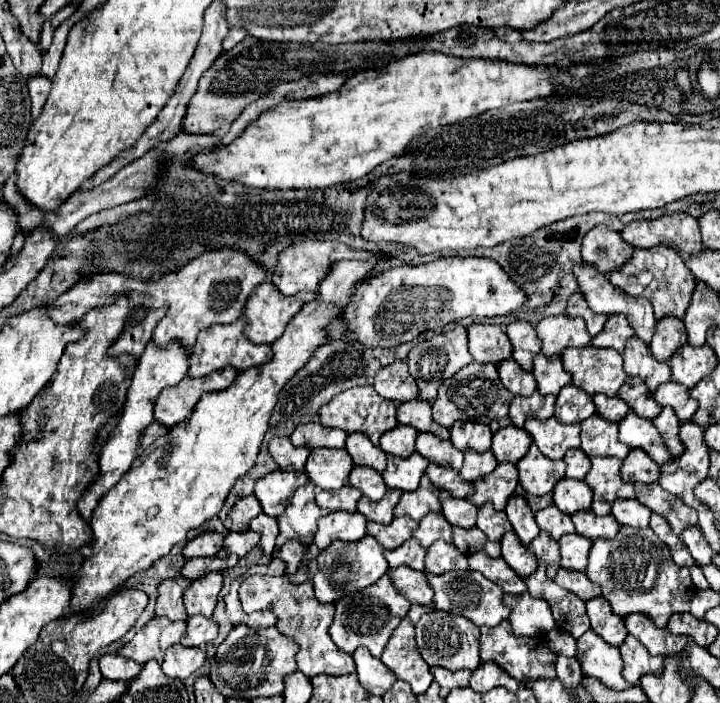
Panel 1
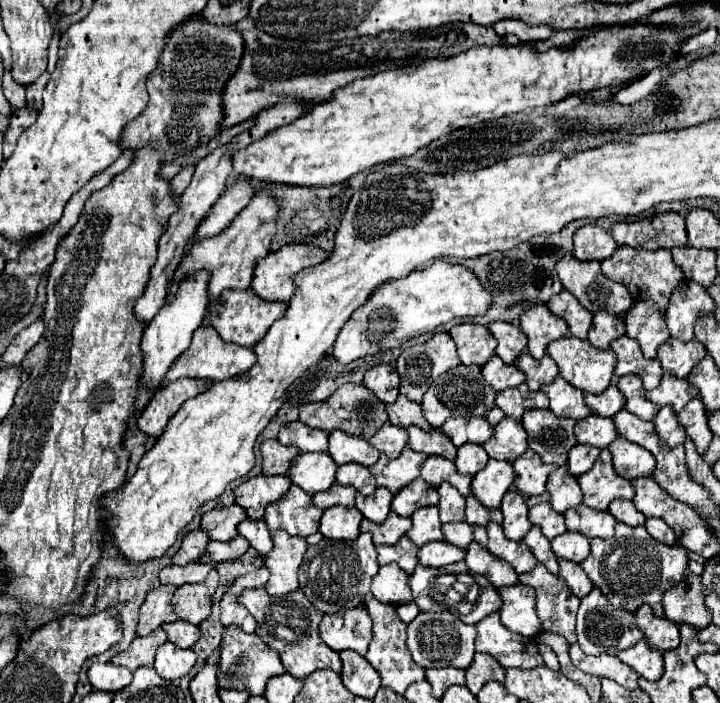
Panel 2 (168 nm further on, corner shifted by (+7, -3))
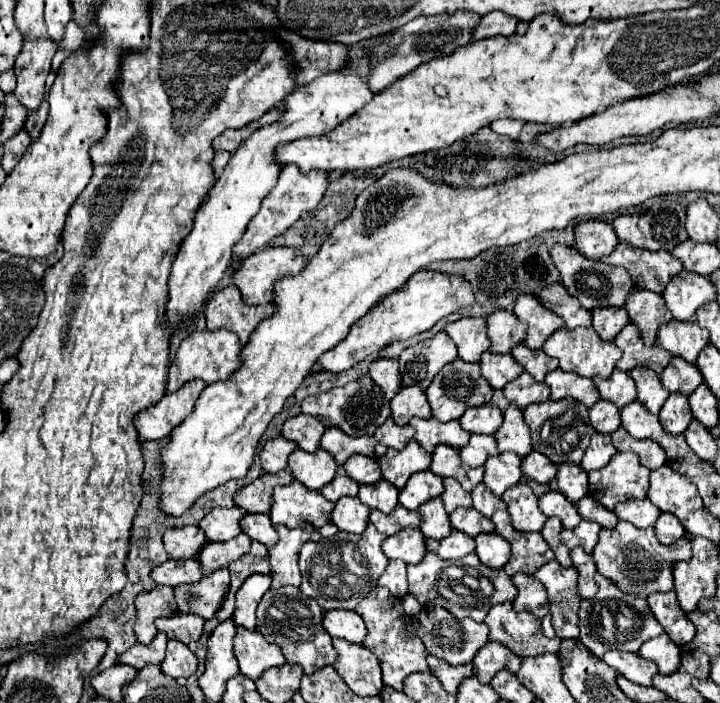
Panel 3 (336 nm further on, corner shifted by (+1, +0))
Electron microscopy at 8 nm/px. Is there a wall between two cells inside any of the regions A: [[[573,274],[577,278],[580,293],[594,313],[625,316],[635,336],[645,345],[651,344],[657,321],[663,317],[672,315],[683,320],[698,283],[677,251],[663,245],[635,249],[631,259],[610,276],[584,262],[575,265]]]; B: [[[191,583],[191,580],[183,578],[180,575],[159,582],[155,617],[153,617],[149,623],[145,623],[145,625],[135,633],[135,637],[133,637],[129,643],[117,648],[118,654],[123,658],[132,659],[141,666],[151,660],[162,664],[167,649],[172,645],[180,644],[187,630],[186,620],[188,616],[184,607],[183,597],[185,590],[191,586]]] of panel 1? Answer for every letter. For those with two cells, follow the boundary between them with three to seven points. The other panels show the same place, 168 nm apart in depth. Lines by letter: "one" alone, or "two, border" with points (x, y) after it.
A: two, border (608, 276), (607, 278), (621, 290), (633, 296), (643, 296), (650, 303), (657, 320)
B: two, border (155, 616), (161, 615), (172, 620), (181, 619), (185, 621)

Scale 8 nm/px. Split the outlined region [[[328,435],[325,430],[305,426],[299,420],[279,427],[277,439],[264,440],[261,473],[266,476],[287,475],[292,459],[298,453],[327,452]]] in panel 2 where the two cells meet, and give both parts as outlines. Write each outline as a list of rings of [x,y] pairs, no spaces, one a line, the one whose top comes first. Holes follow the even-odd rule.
[[[296,420],[279,427],[277,439],[284,446],[296,446],[301,453],[327,452],[328,435],[325,430],[310,428]]]
[[[278,439],[264,440],[260,444],[260,452],[261,473],[266,476],[287,475],[292,459],[301,453],[296,446],[284,446]]]

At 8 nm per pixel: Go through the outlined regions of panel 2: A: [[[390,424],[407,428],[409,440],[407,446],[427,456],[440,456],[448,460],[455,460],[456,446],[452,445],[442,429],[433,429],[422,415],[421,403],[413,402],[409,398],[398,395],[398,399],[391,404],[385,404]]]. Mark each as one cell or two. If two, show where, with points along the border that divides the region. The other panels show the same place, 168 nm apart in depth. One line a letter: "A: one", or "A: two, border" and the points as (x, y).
A: two, border (407, 428), (410, 425), (417, 425), (426, 431), (432, 429)

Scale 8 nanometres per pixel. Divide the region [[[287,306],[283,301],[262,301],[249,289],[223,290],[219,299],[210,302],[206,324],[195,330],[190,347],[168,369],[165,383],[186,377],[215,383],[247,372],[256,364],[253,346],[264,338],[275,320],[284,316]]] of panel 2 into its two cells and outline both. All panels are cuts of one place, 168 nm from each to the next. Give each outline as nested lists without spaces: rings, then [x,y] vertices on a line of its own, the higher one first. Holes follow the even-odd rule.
[[[249,289],[223,290],[219,299],[211,301],[207,311],[206,324],[212,326],[224,342],[238,344],[240,347],[251,348],[262,340],[268,328],[275,320],[284,316],[287,310],[286,302],[267,302]]]
[[[205,324],[195,330],[190,347],[180,354],[178,359],[173,362],[171,369],[168,369],[165,383],[172,383],[186,377],[201,378],[215,383],[243,374],[250,370],[254,364],[256,364],[256,354],[253,349],[224,342],[218,332],[212,329],[212,326]]]

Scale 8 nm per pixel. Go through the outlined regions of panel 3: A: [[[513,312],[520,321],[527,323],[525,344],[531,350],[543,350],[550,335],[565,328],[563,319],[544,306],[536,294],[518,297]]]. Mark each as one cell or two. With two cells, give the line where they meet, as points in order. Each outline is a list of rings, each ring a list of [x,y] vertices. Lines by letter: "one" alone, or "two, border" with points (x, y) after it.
A: one

